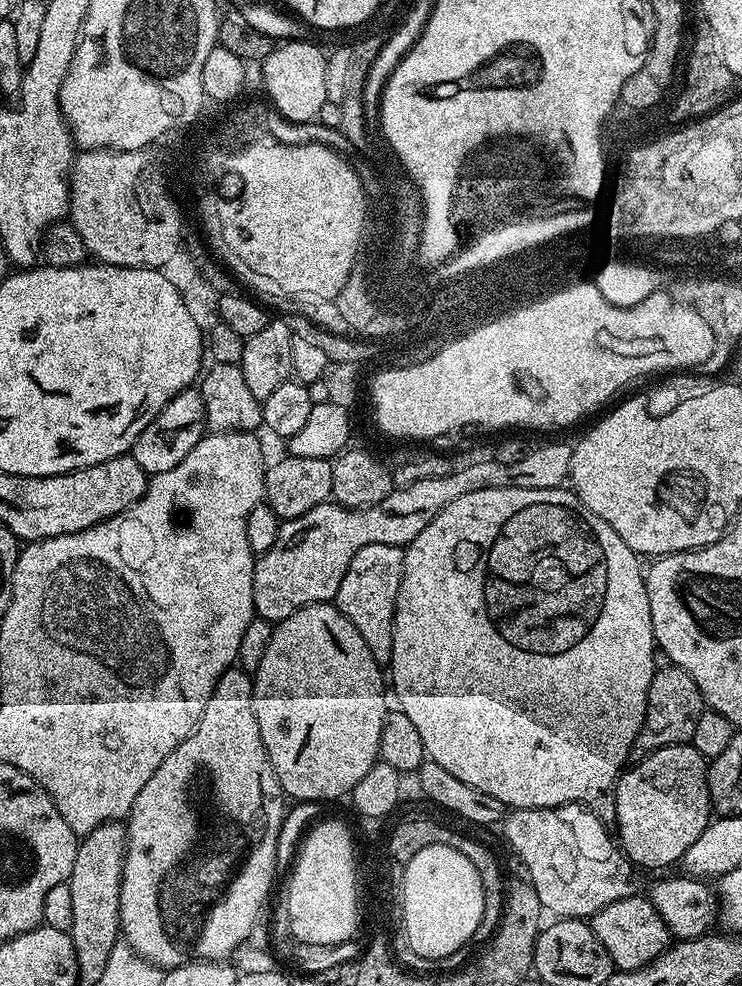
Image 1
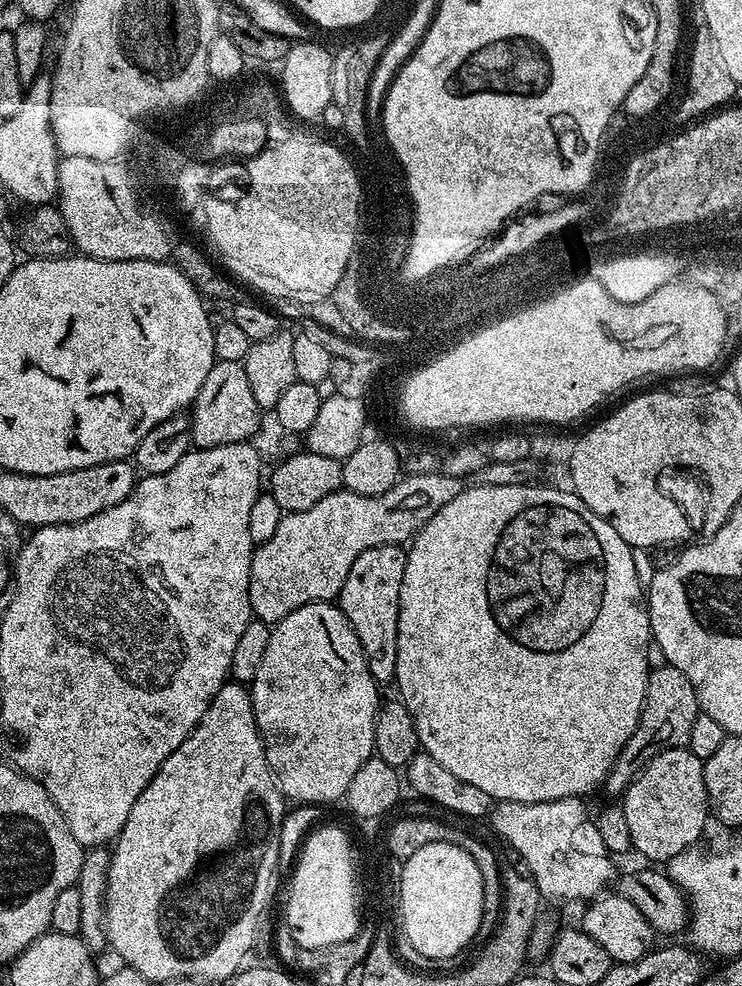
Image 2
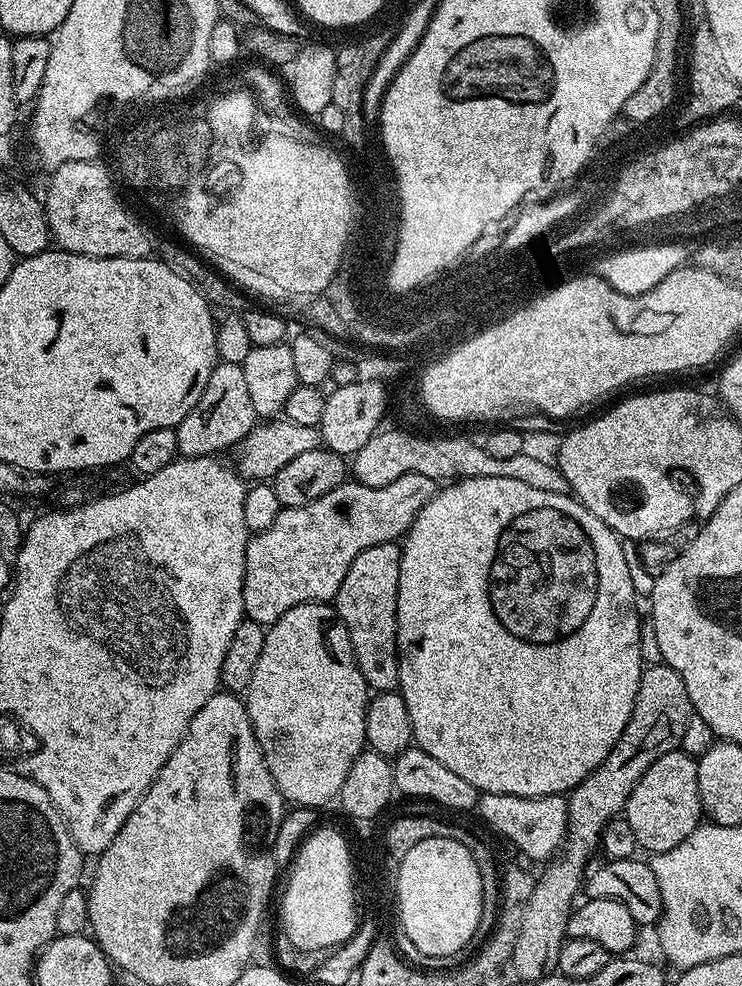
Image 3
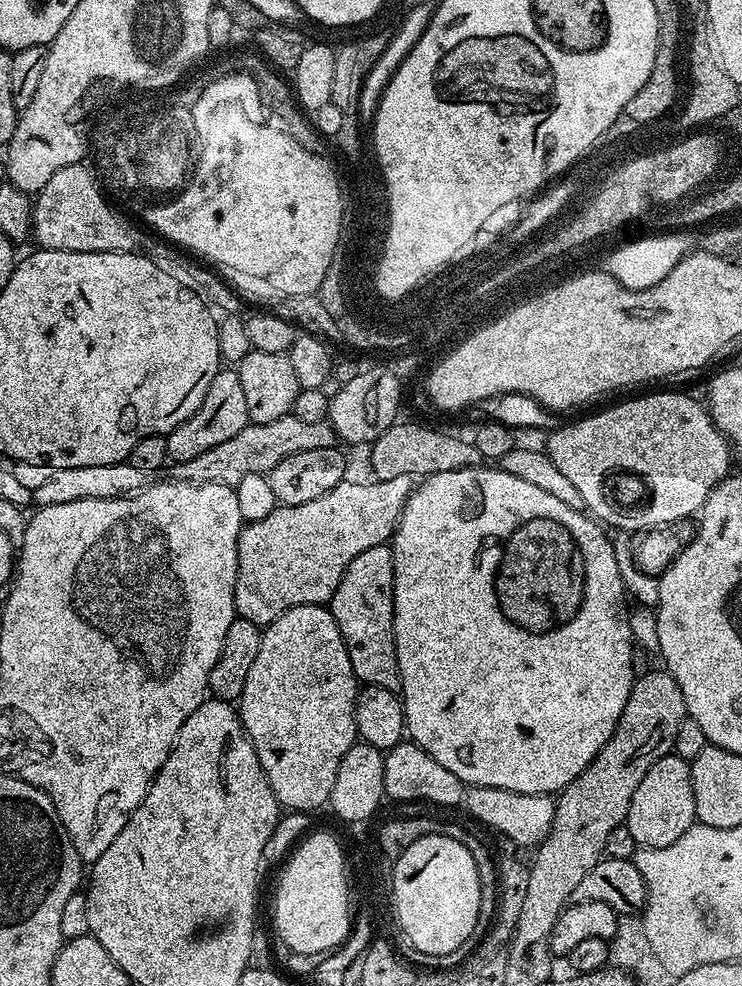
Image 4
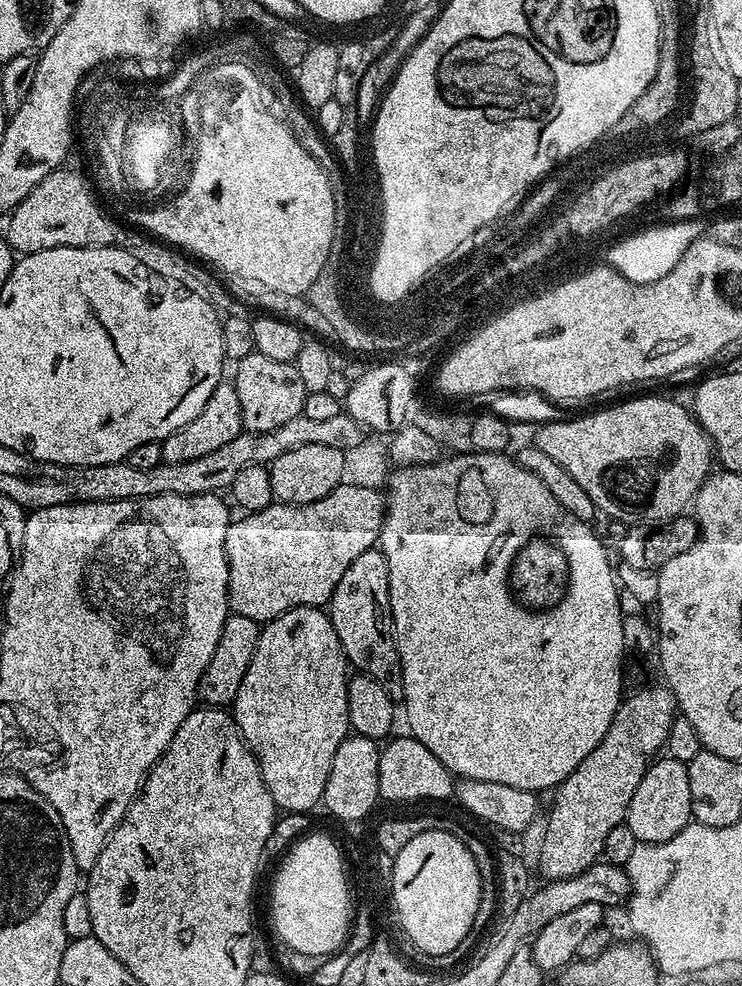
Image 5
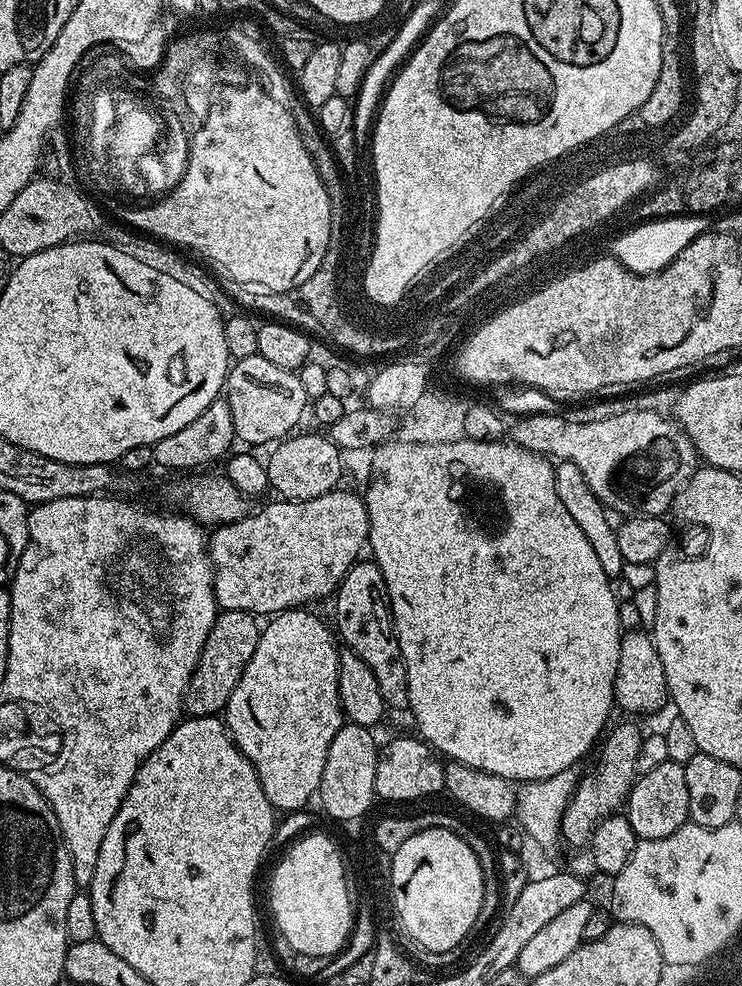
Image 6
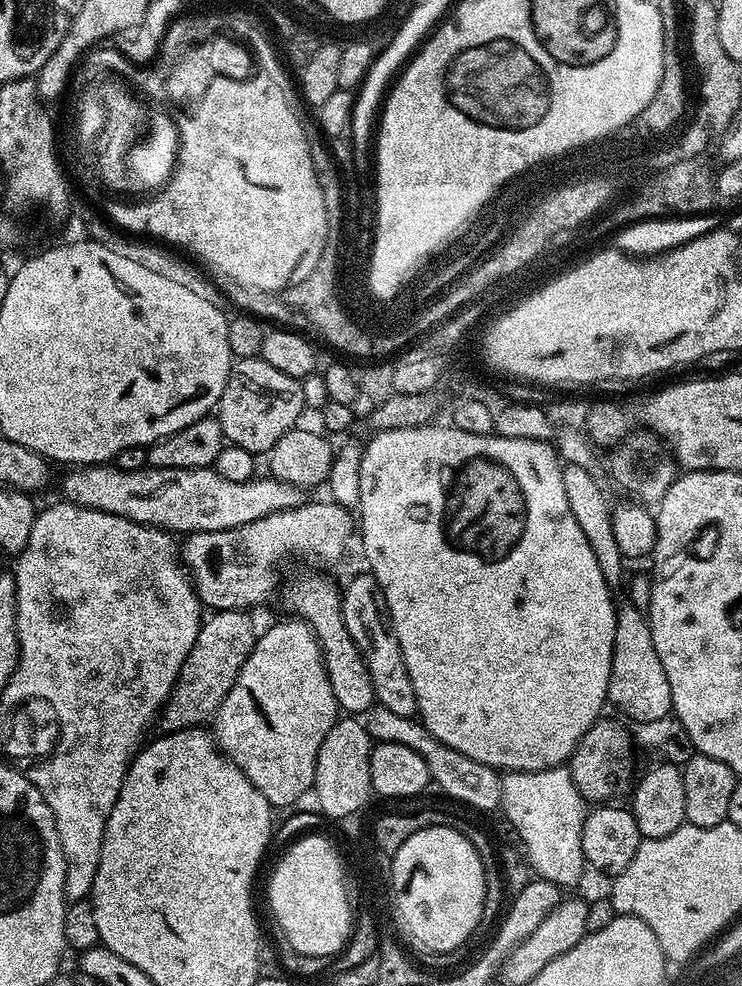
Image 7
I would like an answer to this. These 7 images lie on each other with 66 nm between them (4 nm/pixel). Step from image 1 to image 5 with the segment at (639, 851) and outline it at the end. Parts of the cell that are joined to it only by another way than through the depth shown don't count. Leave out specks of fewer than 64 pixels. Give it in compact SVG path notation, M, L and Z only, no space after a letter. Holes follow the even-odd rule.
M672 756L653 759L648 765L642 782L638 782L638 790L634 790L634 798L630 798L628 807L627 827L633 831L634 838L642 844L657 844L674 838L687 824L693 823L692 807L690 806L690 774L687 764L678 762Z

